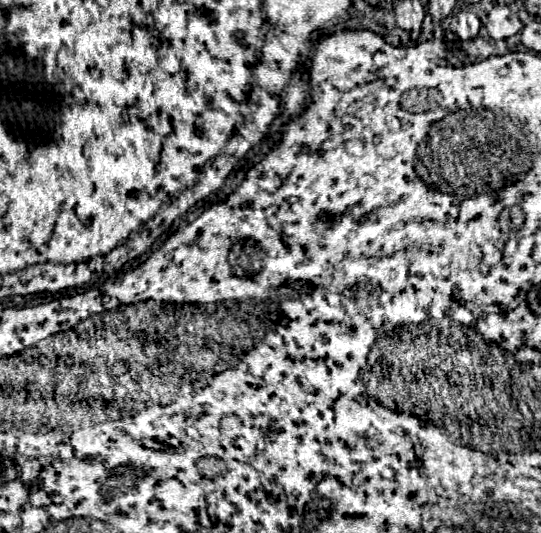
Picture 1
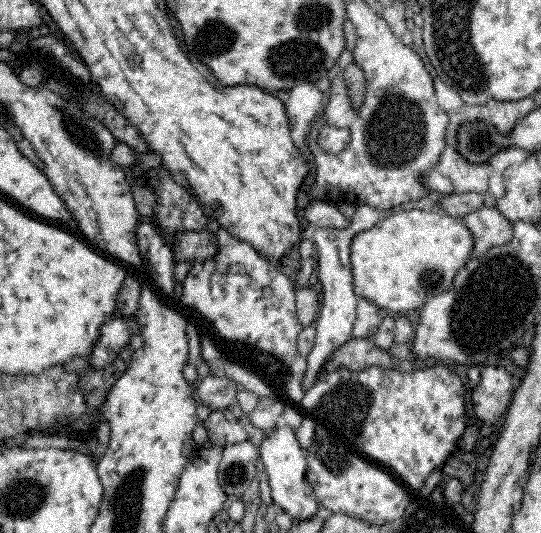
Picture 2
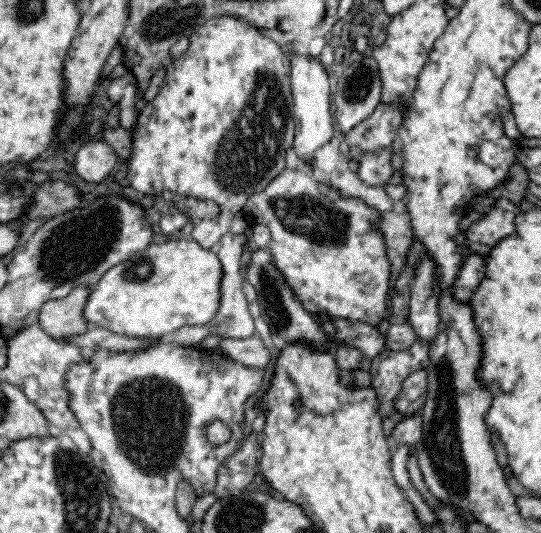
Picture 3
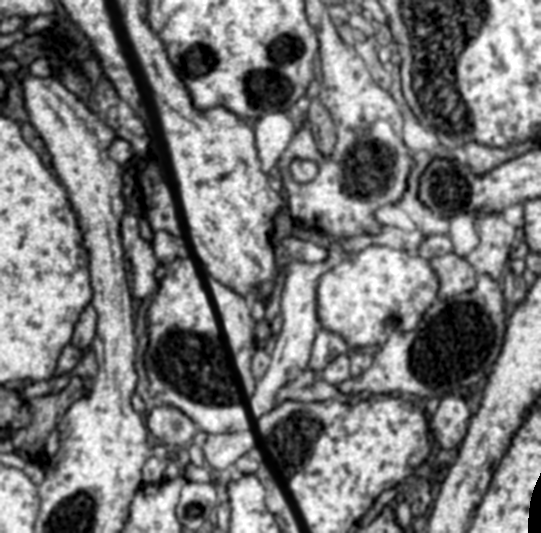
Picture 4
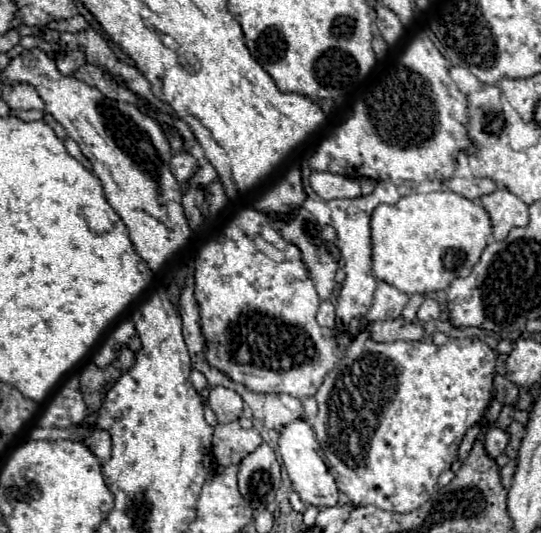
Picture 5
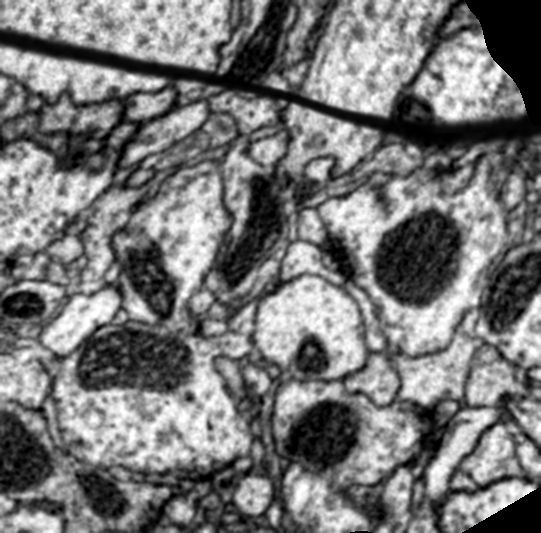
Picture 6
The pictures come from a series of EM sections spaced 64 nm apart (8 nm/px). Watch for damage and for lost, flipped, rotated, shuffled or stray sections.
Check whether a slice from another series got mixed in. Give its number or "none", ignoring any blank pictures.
1

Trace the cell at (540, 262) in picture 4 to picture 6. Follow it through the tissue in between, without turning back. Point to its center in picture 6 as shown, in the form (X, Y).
(460, 481)

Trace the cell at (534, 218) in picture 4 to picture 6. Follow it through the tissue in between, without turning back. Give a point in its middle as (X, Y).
(493, 459)

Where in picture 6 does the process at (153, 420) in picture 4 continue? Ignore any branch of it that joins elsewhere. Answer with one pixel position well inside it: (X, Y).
(70, 249)

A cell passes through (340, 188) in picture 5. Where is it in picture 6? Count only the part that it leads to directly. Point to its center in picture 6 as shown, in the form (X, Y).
(310, 229)

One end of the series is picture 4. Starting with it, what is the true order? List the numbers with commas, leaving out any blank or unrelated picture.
4, 2, 5, 3, 6

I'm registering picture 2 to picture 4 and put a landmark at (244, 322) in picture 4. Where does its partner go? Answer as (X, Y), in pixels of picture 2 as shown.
(287, 299)

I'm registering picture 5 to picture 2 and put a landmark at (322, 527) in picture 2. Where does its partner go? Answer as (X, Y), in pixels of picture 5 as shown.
(348, 520)

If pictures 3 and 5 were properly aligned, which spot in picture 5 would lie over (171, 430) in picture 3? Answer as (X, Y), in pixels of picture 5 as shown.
(377, 105)

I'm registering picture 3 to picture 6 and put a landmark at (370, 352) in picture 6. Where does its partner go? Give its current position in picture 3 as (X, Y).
(94, 326)

